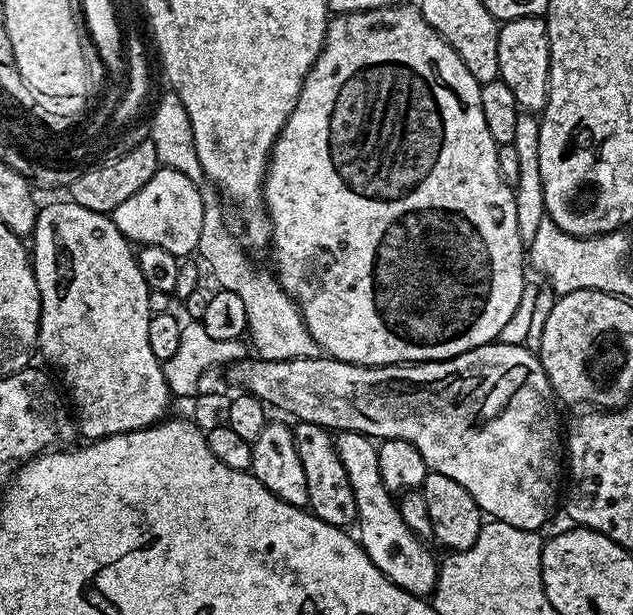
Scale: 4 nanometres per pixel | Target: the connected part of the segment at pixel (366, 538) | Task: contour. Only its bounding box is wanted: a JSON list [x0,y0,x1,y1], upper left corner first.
[335,430,438,598]

